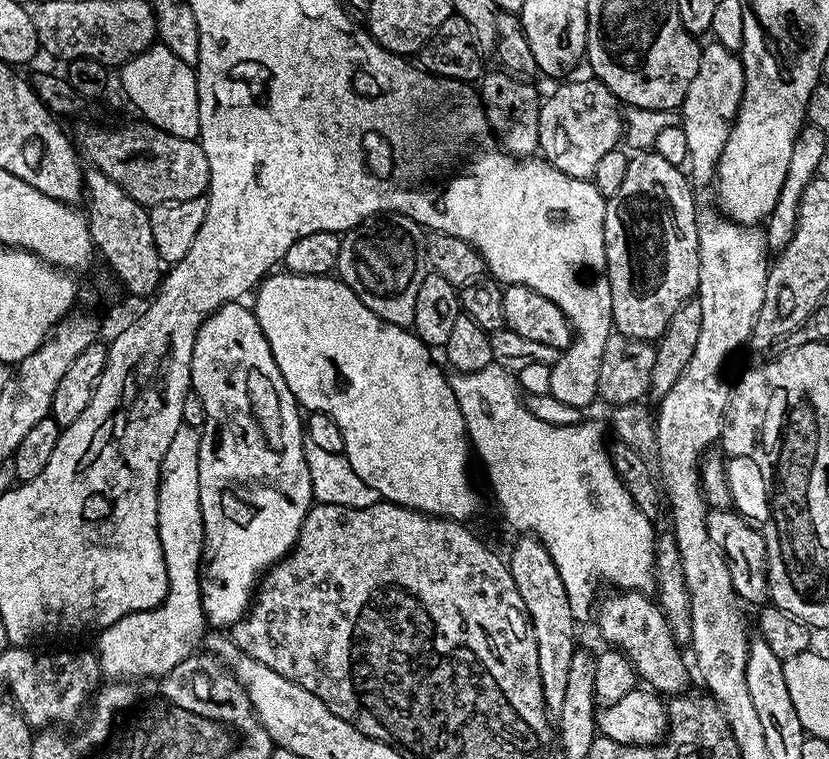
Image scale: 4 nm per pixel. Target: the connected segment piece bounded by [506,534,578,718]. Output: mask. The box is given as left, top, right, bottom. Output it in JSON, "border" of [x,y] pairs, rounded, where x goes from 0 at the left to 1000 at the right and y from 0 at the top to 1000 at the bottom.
{"border":[[[641,704],[626,708],[627,713],[618,722],[618,734],[610,742],[620,762],[620,772],[625,772],[625,783],[632,794],[632,805],[637,808],[637,821],[644,830],[644,841],[649,846],[649,888],[654,888],[654,920],[656,937],[662,945],[674,945],[678,925],[683,914],[685,889],[688,889],[688,867],[697,858],[695,848],[695,827],[697,819],[688,809],[688,788],[683,788],[683,772],[678,772],[678,759],[668,746],[668,738],[654,719],[654,714]]]}

